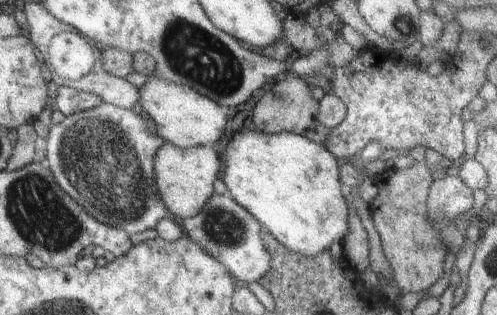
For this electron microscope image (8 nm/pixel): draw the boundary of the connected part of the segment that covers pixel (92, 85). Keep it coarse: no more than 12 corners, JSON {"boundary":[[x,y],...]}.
{"boundary":[[96,64],[80,80],[54,75],[52,82],[98,95],[103,103],[127,109],[140,103],[138,88]]}

